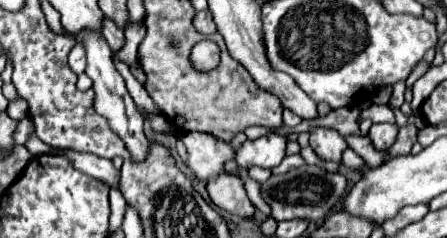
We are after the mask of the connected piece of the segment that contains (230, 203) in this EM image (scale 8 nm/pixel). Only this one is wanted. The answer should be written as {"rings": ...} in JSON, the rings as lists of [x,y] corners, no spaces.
{"rings":[[[218,174],[216,178],[212,178],[208,184],[206,184],[206,190],[208,190],[208,196],[210,200],[230,212],[230,214],[236,214],[236,216],[242,216],[242,218],[252,218],[254,216],[254,204],[248,200],[246,196],[246,190],[244,190],[244,182],[238,178],[238,176],[232,176],[232,174]]]}

